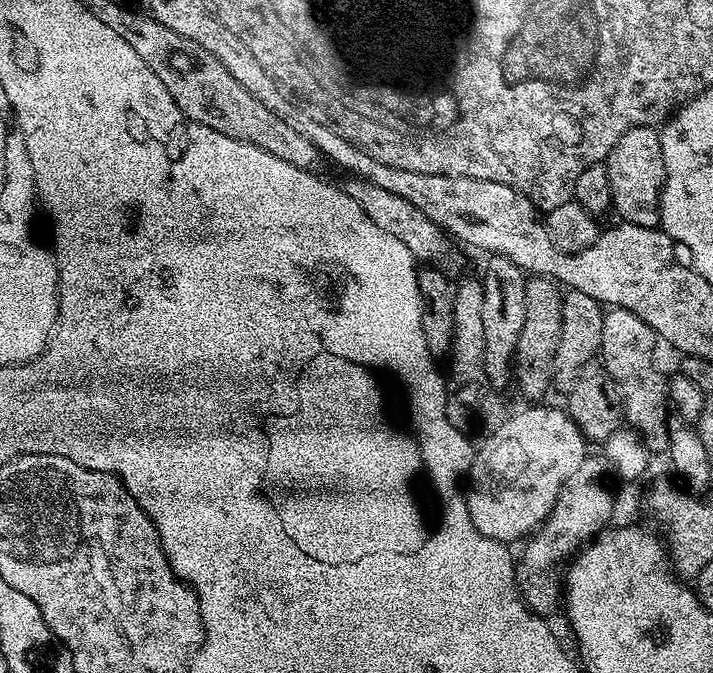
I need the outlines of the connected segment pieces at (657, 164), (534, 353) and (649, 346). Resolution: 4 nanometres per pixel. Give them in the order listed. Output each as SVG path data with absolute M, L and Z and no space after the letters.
M638 126L626 130L607 158L612 208L626 224L655 228L660 223L660 195L664 189L664 155L660 132L655 127Z
M533 275L525 279L526 302L522 330L514 353L514 384L520 387L525 401L540 402L552 388L554 354L558 354L558 338L562 338L562 288L555 279Z
M609 307L605 311L599 355L609 378L620 391L624 420L627 427L637 433L649 449L664 450L668 447L670 401L665 377L660 377L656 369L656 344L656 333L646 322L642 322L642 318L638 318L638 314L625 308Z

